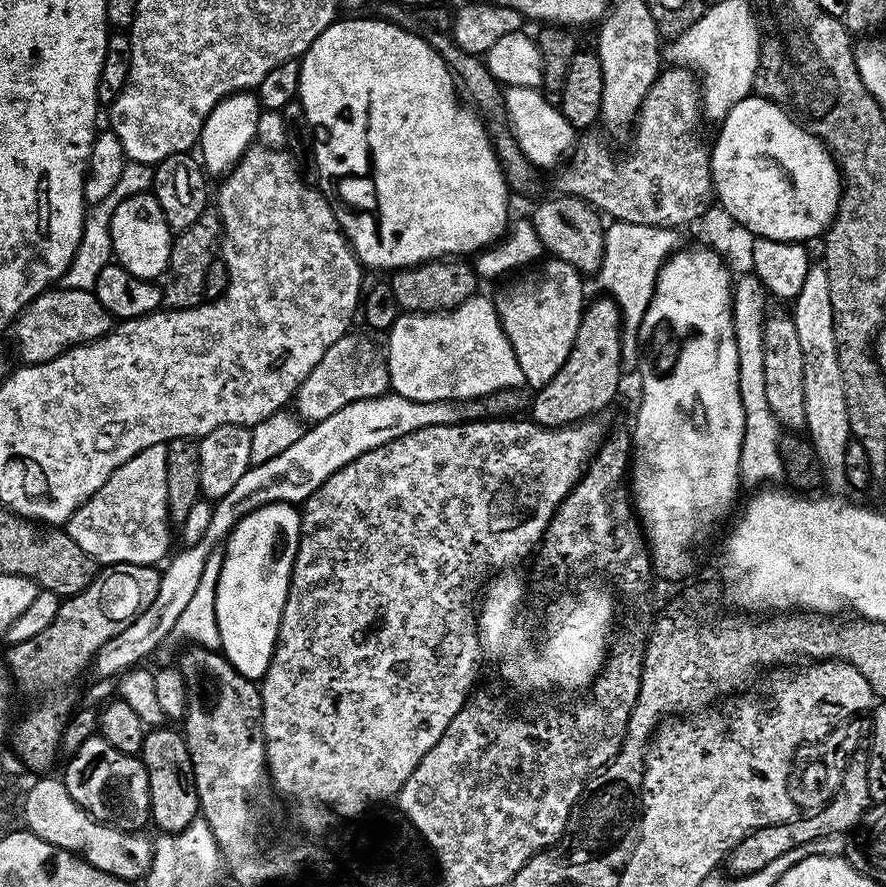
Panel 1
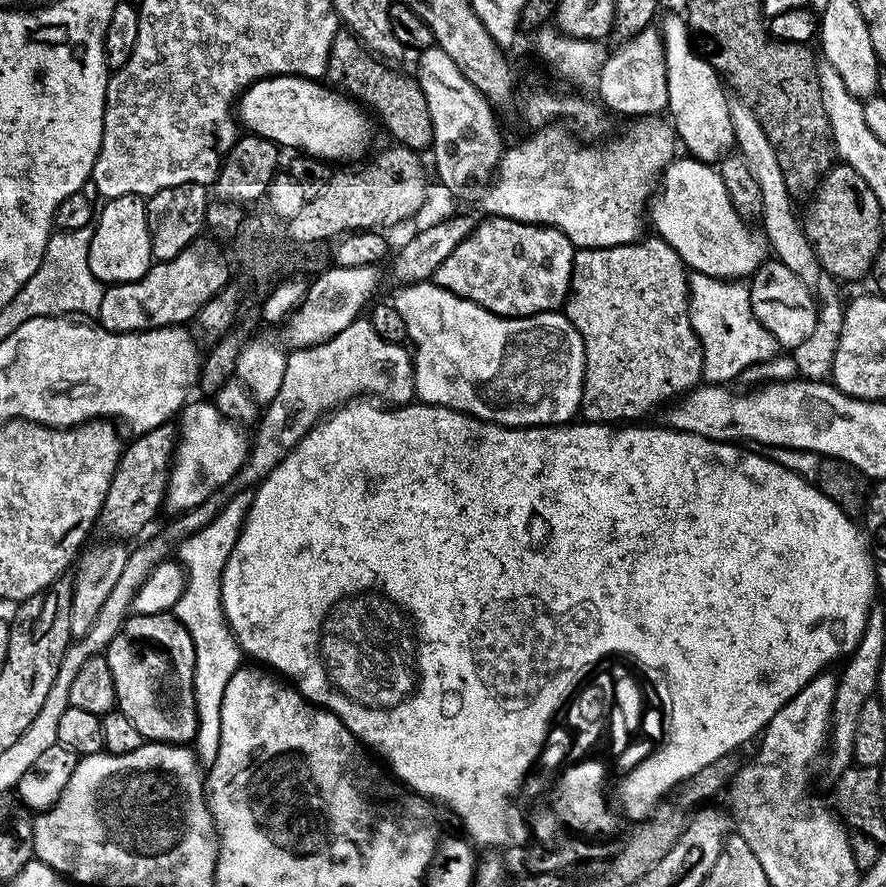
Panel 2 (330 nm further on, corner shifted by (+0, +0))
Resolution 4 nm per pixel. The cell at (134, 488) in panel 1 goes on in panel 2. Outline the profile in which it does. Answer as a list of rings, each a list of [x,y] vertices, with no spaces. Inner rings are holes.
[[[199,399],[185,403],[178,416],[176,454],[172,458],[172,470],[168,474],[166,497],[167,511],[169,509],[172,514],[188,512],[216,494],[219,488],[231,485],[248,457],[249,433],[244,433],[247,431],[225,418],[216,409],[215,403]]]

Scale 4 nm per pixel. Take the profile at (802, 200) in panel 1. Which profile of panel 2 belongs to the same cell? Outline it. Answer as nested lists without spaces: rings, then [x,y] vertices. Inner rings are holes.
[[[683,15],[666,17],[664,25],[659,25],[658,31],[663,37],[665,68],[668,71],[667,111],[672,112],[670,120],[679,143],[683,147],[685,144],[692,151],[689,153],[697,160],[719,161],[734,144],[734,130],[728,109],[729,97],[724,96],[726,90],[721,77],[701,53],[700,57],[692,49],[693,37]]]

